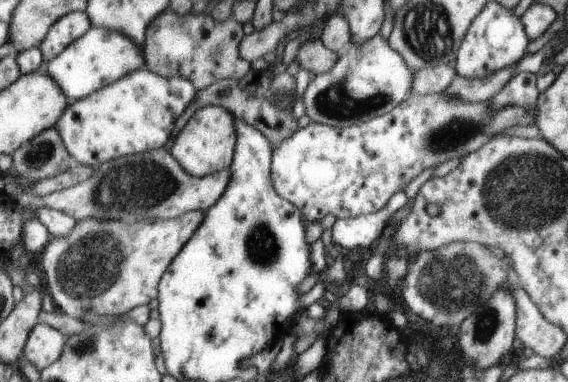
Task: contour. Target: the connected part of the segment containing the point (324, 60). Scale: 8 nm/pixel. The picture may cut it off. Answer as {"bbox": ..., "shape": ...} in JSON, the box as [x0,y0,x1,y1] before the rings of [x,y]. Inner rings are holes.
{"bbox":[293,39,338,74],"shape":[[[308,39],[299,46],[296,61],[293,63],[297,69],[308,70],[313,74],[328,72],[336,64],[338,53],[326,48],[321,39]]]}

